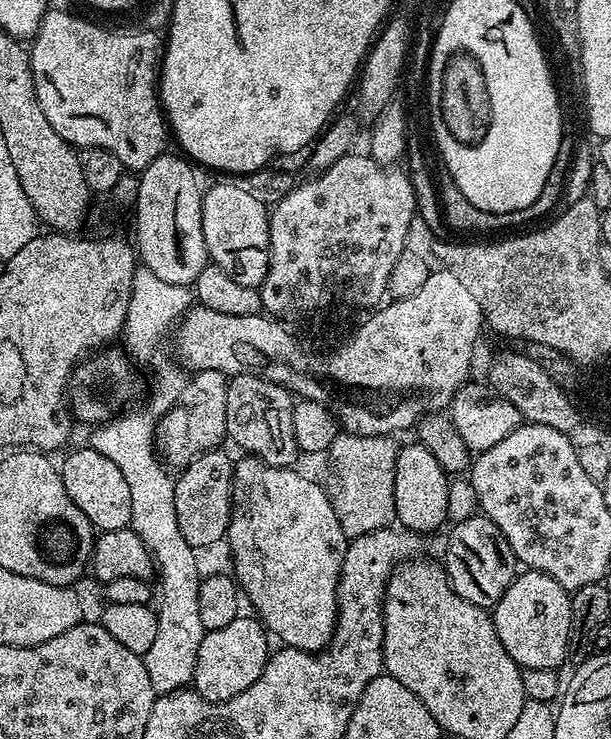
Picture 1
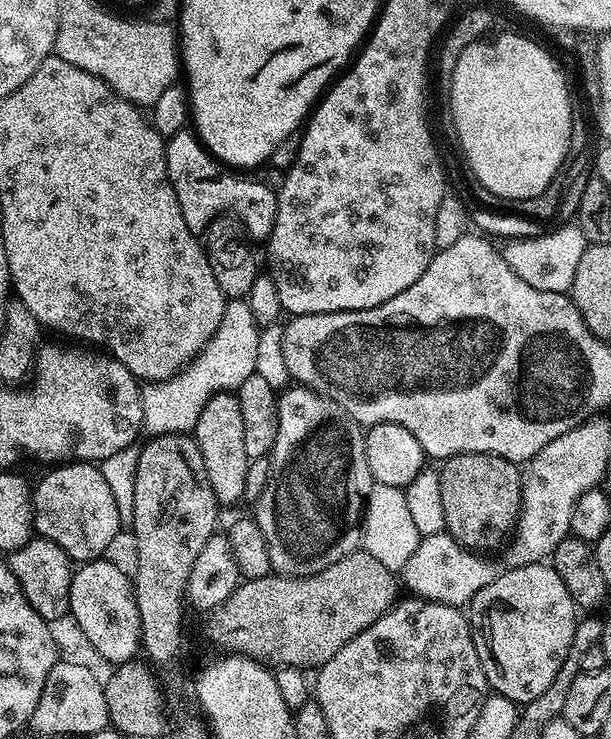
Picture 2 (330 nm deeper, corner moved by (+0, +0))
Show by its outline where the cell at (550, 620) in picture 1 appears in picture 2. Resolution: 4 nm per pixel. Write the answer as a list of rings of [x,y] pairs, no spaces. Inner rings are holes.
[[[548,562],[501,571],[500,576],[490,582],[490,586],[482,586],[482,590],[474,594],[472,603],[467,605],[466,615],[472,625],[474,650],[478,650],[478,662],[482,662],[489,689],[497,696],[505,696],[507,700],[514,701],[517,706],[538,698],[554,682],[555,675],[571,648],[578,623],[578,609],[570,598],[570,590],[566,590],[562,578],[558,578]]]

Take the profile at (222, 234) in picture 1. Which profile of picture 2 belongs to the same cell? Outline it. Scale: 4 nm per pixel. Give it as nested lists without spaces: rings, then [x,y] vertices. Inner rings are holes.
[[[192,130],[175,132],[167,137],[164,153],[168,177],[174,186],[174,194],[178,194],[178,206],[182,206],[182,218],[186,218],[186,226],[190,226],[192,232],[203,233],[213,220],[227,214],[235,216],[244,225],[245,233],[253,241],[267,241],[276,221],[276,192],[273,189],[251,178],[244,177],[243,180],[239,171],[217,160]]]

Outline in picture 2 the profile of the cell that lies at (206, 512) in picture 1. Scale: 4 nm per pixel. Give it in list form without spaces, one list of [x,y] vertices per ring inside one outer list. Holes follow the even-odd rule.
[[[219,392],[210,398],[210,402],[206,402],[206,406],[202,406],[202,414],[198,414],[194,429],[194,439],[202,454],[208,485],[217,505],[241,503],[244,500],[249,459],[244,445],[242,406],[235,394]]]

